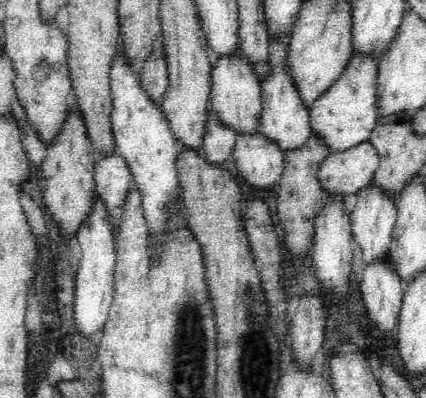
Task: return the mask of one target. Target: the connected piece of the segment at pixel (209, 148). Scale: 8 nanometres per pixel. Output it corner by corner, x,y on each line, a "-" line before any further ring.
208,104
205,114
205,131
202,137
200,151
206,159
216,165
229,164
229,157
233,153
236,131
222,121
218,111
214,111

